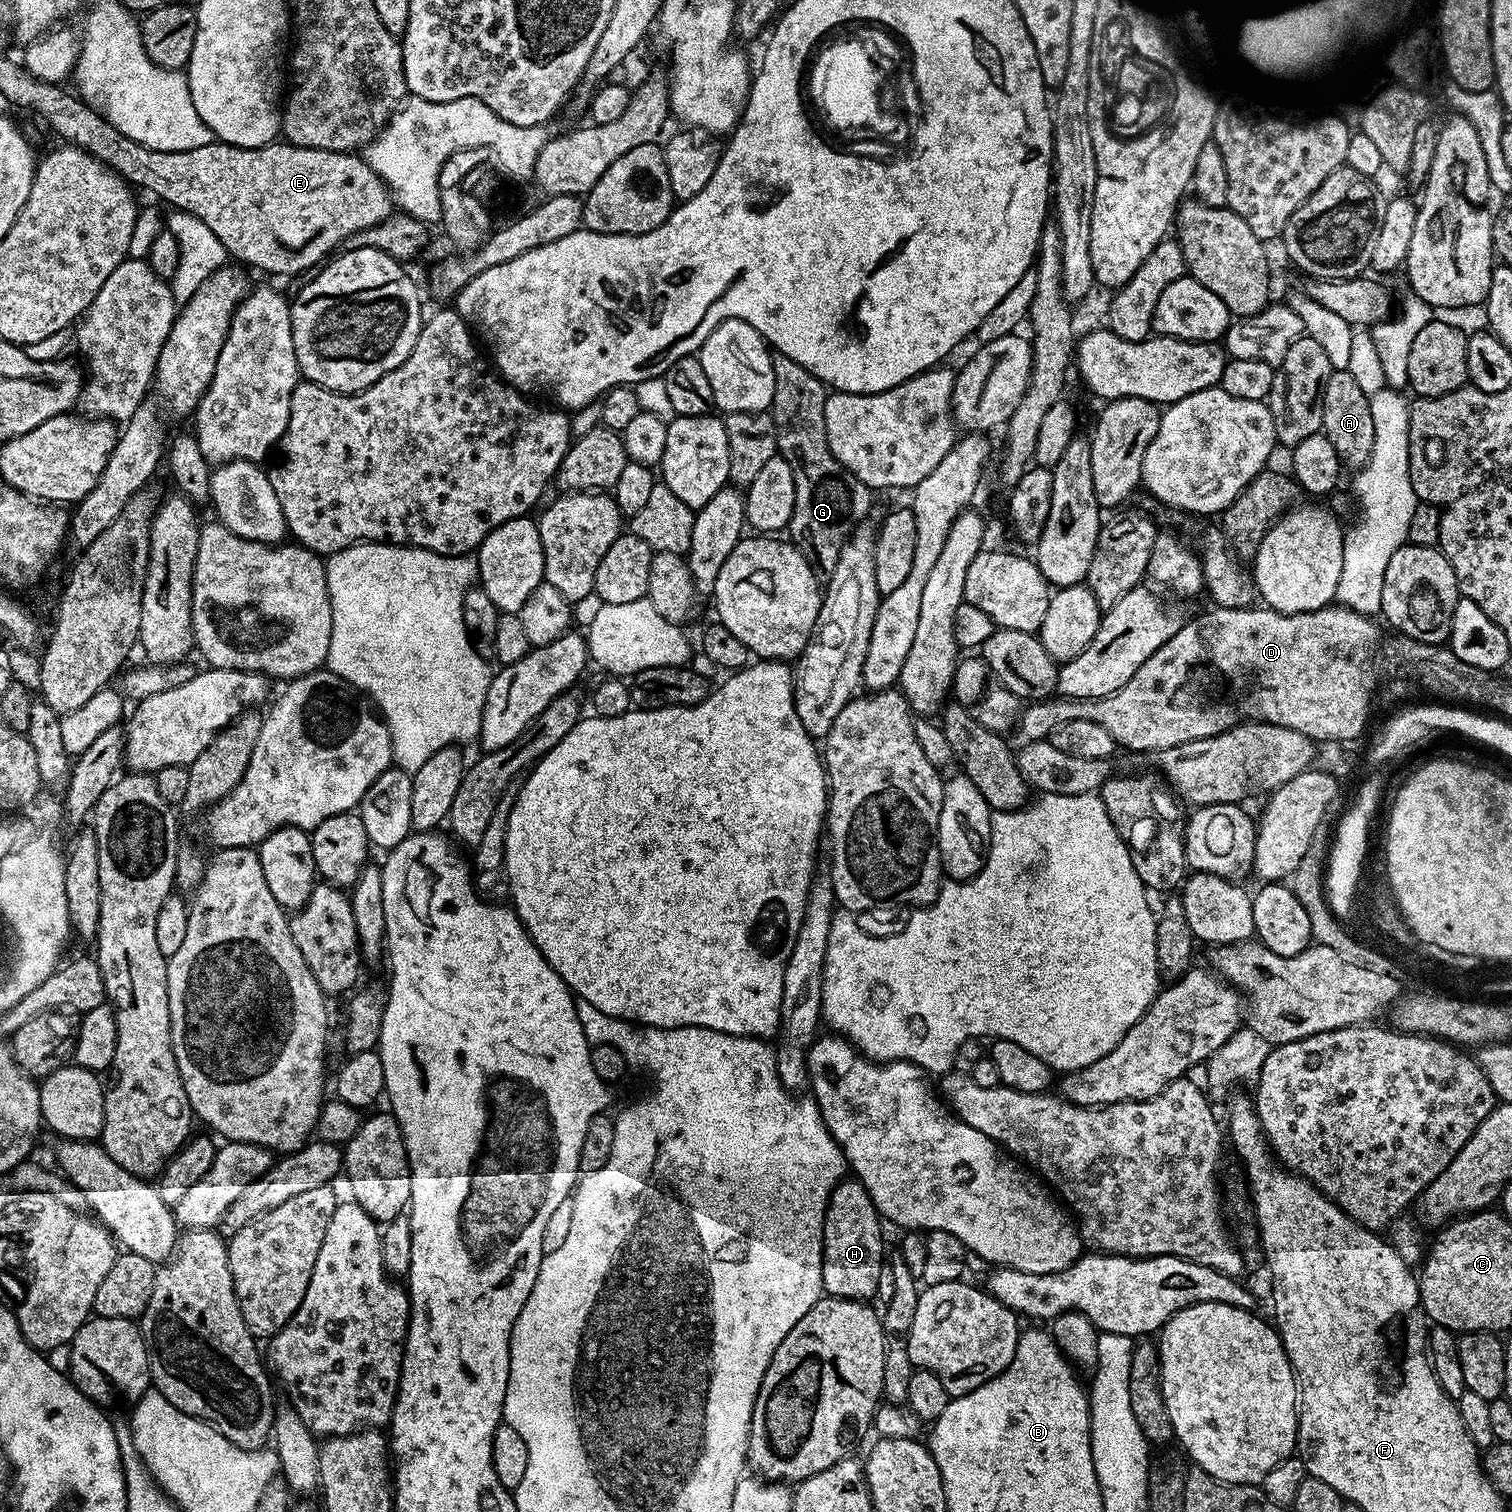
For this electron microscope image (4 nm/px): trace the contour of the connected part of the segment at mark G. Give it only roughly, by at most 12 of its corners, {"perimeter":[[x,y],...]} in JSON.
{"perimeter":[[773,351],[786,532],[830,574],[874,492],[830,454],[829,389]]}

